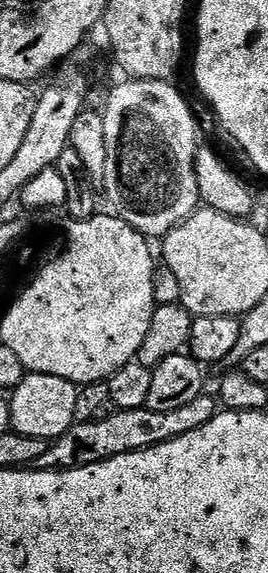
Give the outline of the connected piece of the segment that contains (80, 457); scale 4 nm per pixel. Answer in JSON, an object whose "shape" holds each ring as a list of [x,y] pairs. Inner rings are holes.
{"shape":[[[206,393],[195,397],[191,405],[183,405],[183,409],[171,409],[171,413],[155,413],[144,406],[126,411],[114,410],[112,414],[98,417],[92,423],[74,423],[71,429],[67,429],[67,433],[63,433],[60,439],[49,446],[43,457],[39,457],[35,464],[36,470],[70,471],[119,457],[123,453],[142,451],[175,437],[183,437],[183,433],[191,433],[215,418],[219,414],[219,403],[212,394]]]}

